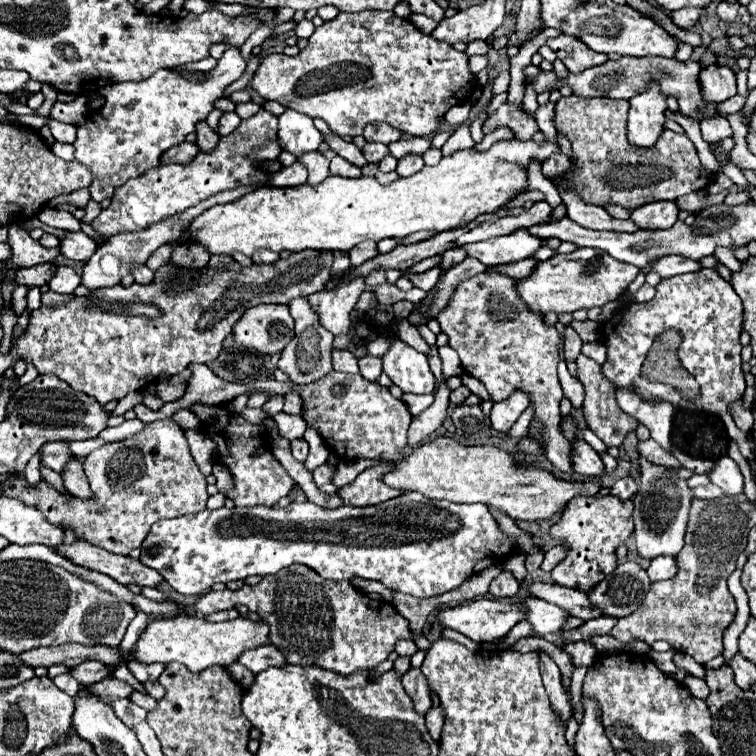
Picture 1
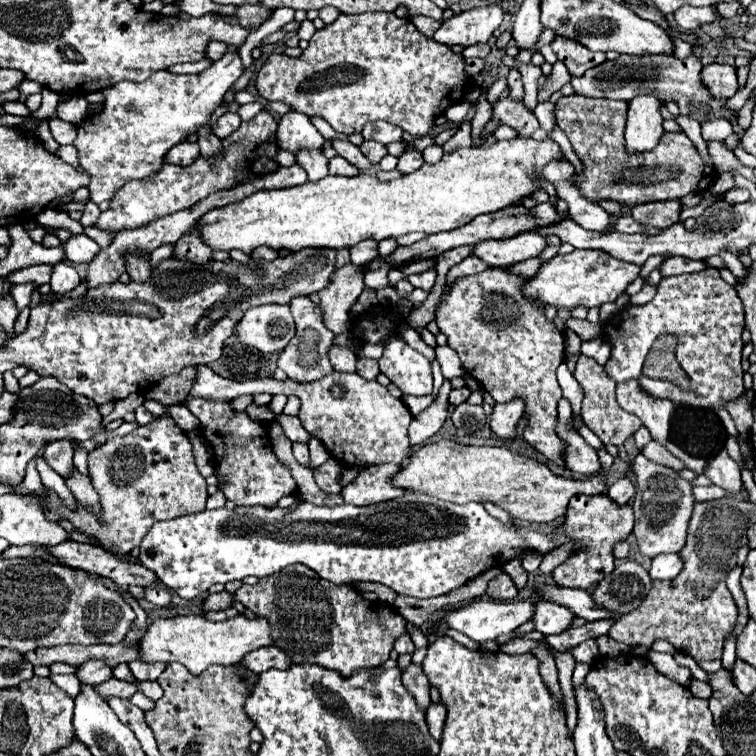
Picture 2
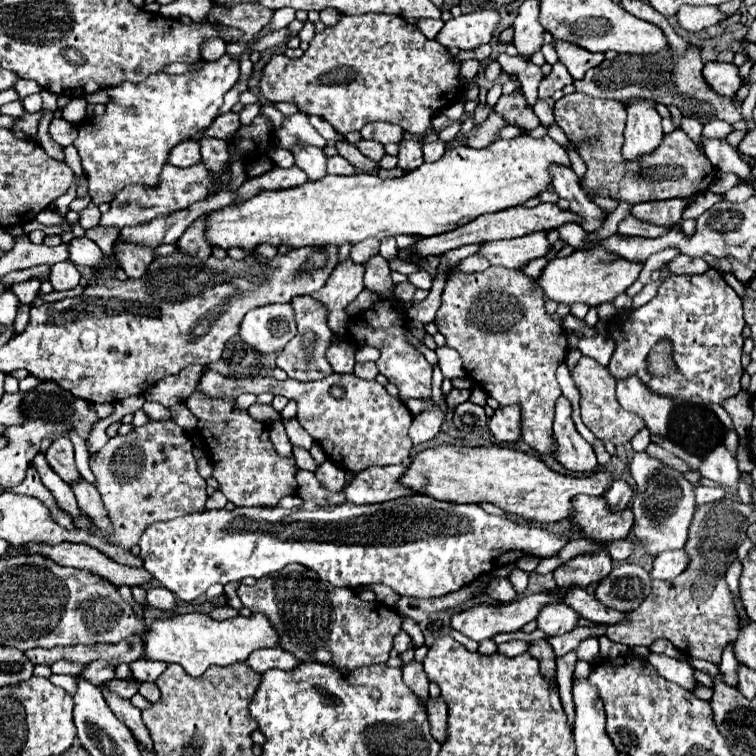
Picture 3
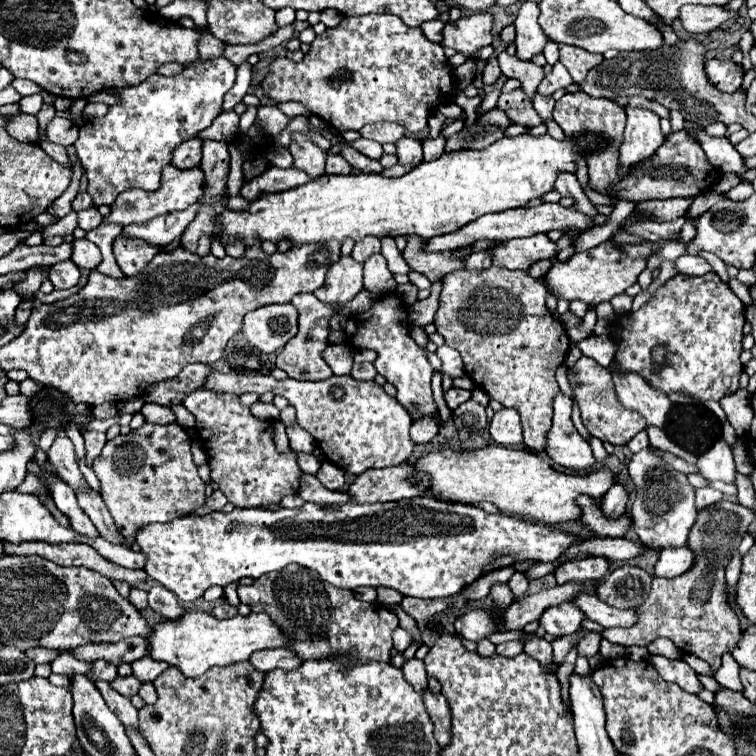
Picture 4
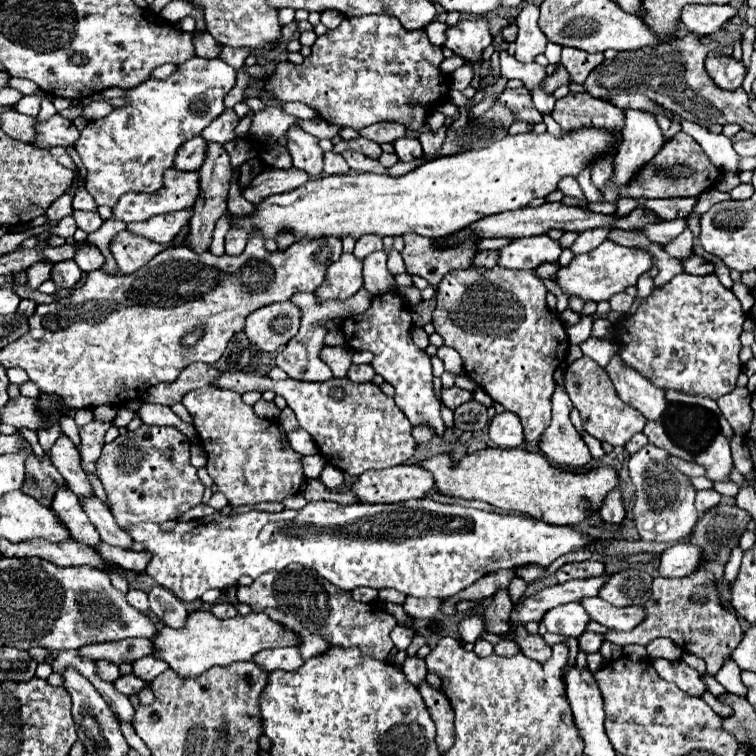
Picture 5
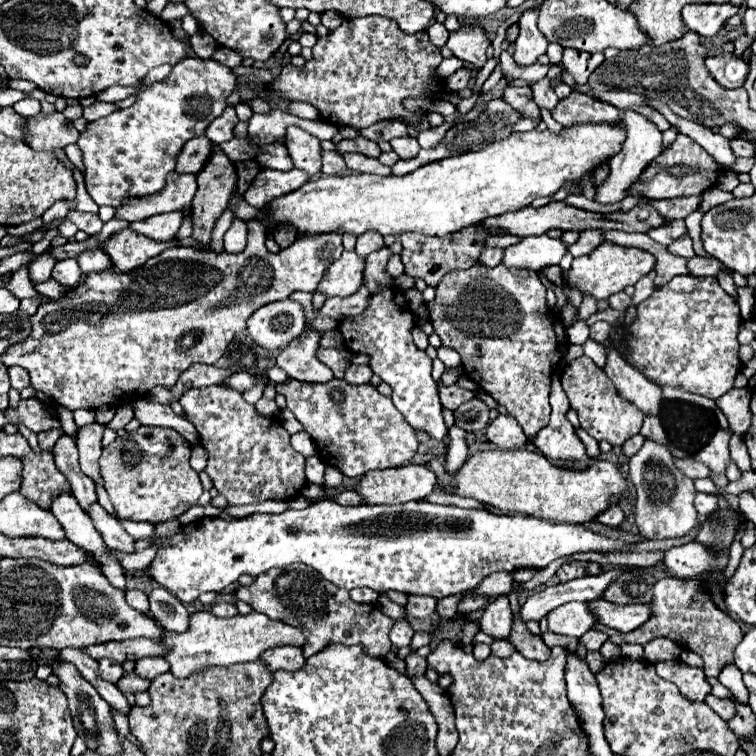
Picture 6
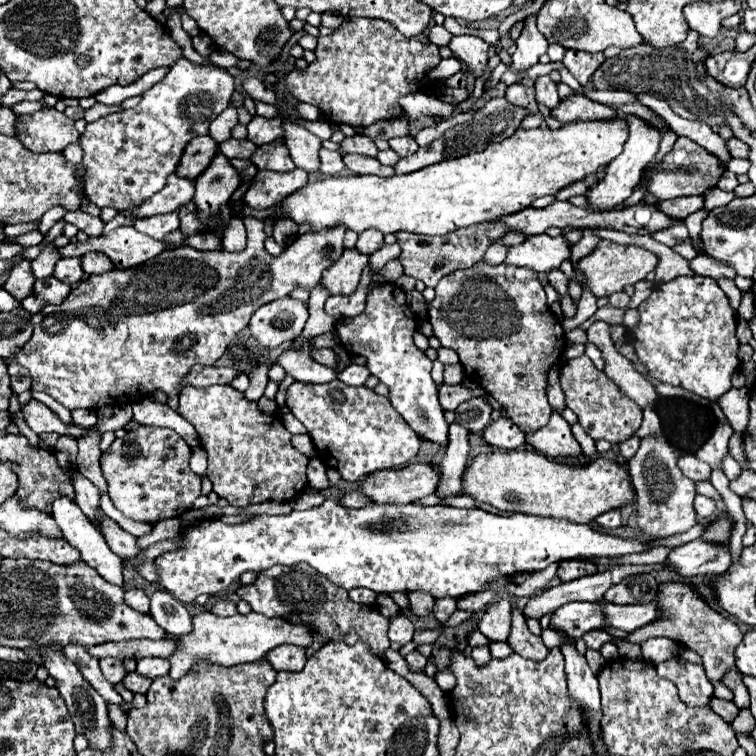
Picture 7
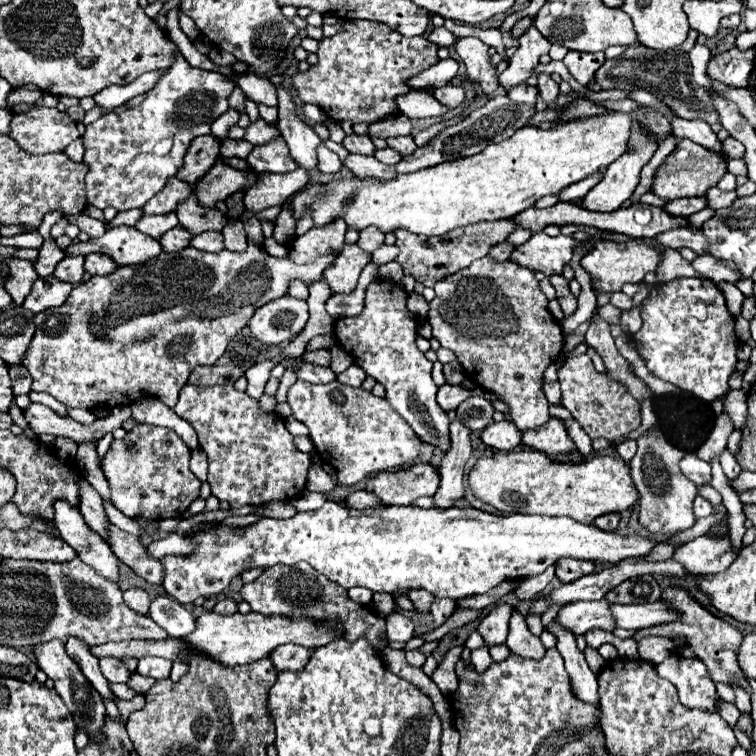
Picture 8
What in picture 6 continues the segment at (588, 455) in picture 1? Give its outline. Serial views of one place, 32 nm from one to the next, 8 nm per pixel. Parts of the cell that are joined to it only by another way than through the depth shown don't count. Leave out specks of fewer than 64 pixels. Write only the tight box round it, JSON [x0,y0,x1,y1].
[534,376,590,462]

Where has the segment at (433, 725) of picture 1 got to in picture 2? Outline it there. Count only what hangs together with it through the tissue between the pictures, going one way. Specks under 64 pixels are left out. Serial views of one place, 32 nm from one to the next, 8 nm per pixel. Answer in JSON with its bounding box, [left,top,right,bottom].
[426,704,446,740]

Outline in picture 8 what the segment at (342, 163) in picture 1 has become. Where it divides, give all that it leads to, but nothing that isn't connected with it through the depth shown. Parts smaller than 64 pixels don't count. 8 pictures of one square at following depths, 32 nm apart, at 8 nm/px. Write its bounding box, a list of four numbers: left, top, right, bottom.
[318,144,342,174]

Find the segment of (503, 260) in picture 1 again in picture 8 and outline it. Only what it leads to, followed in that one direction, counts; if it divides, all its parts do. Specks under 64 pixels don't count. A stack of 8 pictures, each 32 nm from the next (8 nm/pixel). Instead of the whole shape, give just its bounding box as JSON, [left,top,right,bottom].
[508,232,578,276]

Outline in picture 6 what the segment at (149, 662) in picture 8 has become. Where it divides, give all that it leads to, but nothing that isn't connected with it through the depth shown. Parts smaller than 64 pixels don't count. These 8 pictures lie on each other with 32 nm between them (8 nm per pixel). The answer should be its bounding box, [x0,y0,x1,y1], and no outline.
[134,658,168,680]

